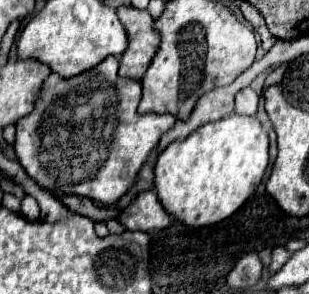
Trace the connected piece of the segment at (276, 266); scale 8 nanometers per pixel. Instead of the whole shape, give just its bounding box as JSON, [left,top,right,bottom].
[269,246,291,274]

